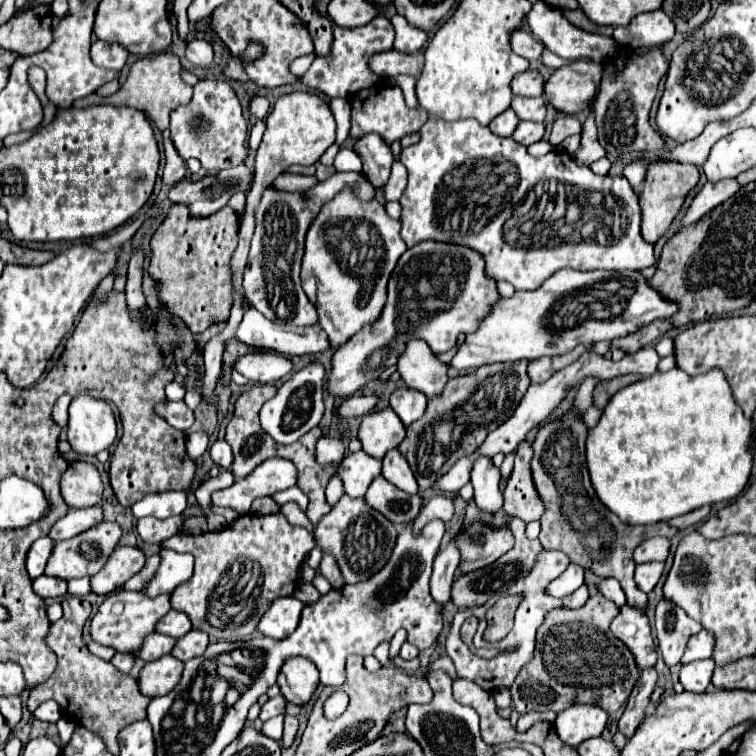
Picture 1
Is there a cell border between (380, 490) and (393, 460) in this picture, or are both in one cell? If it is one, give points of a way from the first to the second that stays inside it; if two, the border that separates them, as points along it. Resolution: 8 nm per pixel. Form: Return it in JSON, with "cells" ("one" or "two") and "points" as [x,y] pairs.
{"cells":"two","points":[[381,475],[388,482],[391,482],[394,486],[408,494],[420,494]]}

